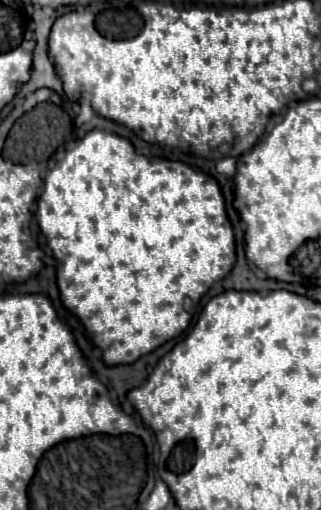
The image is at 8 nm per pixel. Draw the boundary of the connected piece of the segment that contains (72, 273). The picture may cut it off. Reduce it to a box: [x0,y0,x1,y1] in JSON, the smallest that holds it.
[38,129,236,365]

